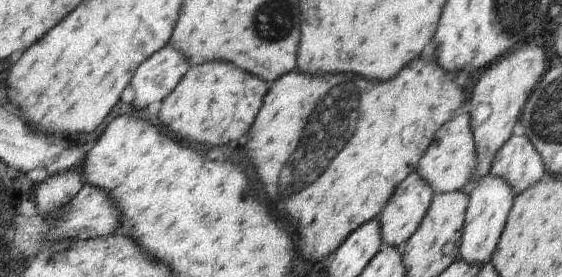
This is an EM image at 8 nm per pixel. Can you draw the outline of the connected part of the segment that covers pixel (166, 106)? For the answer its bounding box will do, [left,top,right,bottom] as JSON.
[156,61,269,152]

